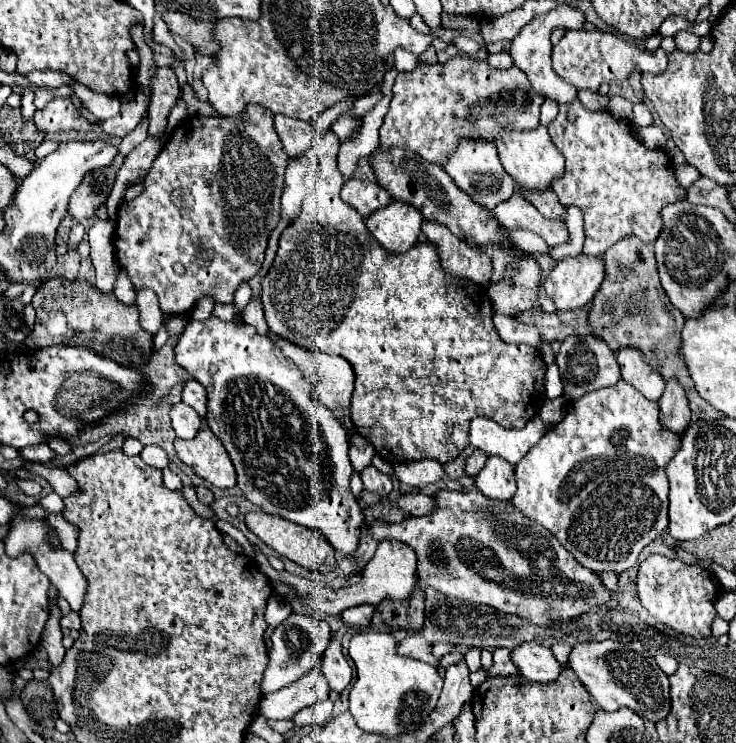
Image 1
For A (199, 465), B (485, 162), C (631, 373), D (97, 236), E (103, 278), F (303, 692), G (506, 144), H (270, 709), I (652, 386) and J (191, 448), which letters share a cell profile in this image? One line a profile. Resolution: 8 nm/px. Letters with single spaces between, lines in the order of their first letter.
A J
B
C I
D E
F H
G

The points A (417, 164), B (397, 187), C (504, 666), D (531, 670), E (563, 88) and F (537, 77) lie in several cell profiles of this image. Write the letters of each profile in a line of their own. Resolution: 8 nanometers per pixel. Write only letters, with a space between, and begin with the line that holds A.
A B
C
D
E F

